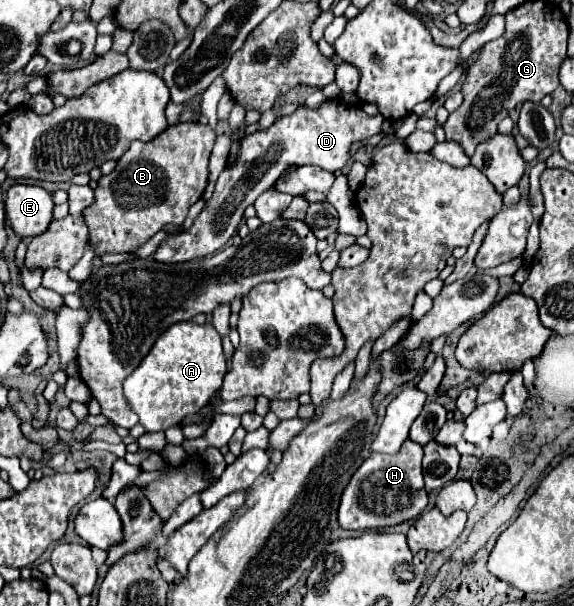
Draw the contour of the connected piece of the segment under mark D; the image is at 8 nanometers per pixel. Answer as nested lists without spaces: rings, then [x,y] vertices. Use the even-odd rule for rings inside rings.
[[[325,101],[319,109],[309,109],[301,105],[295,113],[277,119],[267,131],[257,131],[241,139],[241,151],[237,151],[237,163],[233,167],[225,167],[217,179],[215,193],[207,201],[205,209],[195,219],[193,227],[183,233],[169,237],[155,251],[157,261],[165,263],[181,263],[197,257],[213,255],[227,245],[227,241],[235,235],[239,221],[243,219],[243,211],[247,205],[279,179],[279,175],[291,165],[317,165],[325,171],[335,173],[343,169],[349,161],[349,147],[355,141],[367,141],[373,135],[381,133],[383,115],[369,117],[363,109],[345,105],[339,101]]]

